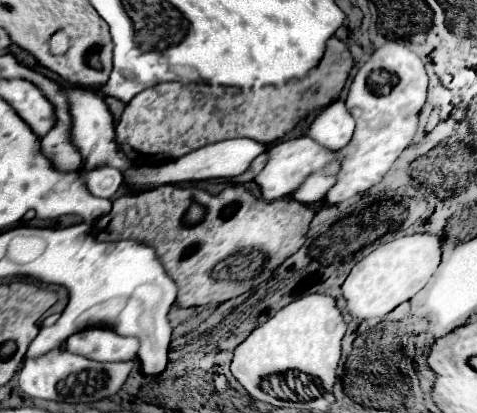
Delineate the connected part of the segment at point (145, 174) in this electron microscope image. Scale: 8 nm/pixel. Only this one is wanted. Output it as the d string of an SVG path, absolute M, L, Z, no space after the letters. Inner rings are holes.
M227 139L227 141L219 141L213 145L205 145L197 151L191 151L189 155L183 155L171 163L163 163L159 167L139 167L139 169L131 169L125 171L125 183L129 187L133 187L135 191L145 191L145 189L153 189L153 187L161 187L161 185L173 185L173 183L183 183L183 181L199 181L199 179L211 179L211 177L235 177L239 173L243 173L249 163L261 155L263 151L267 151L267 147L259 141L253 139Z

